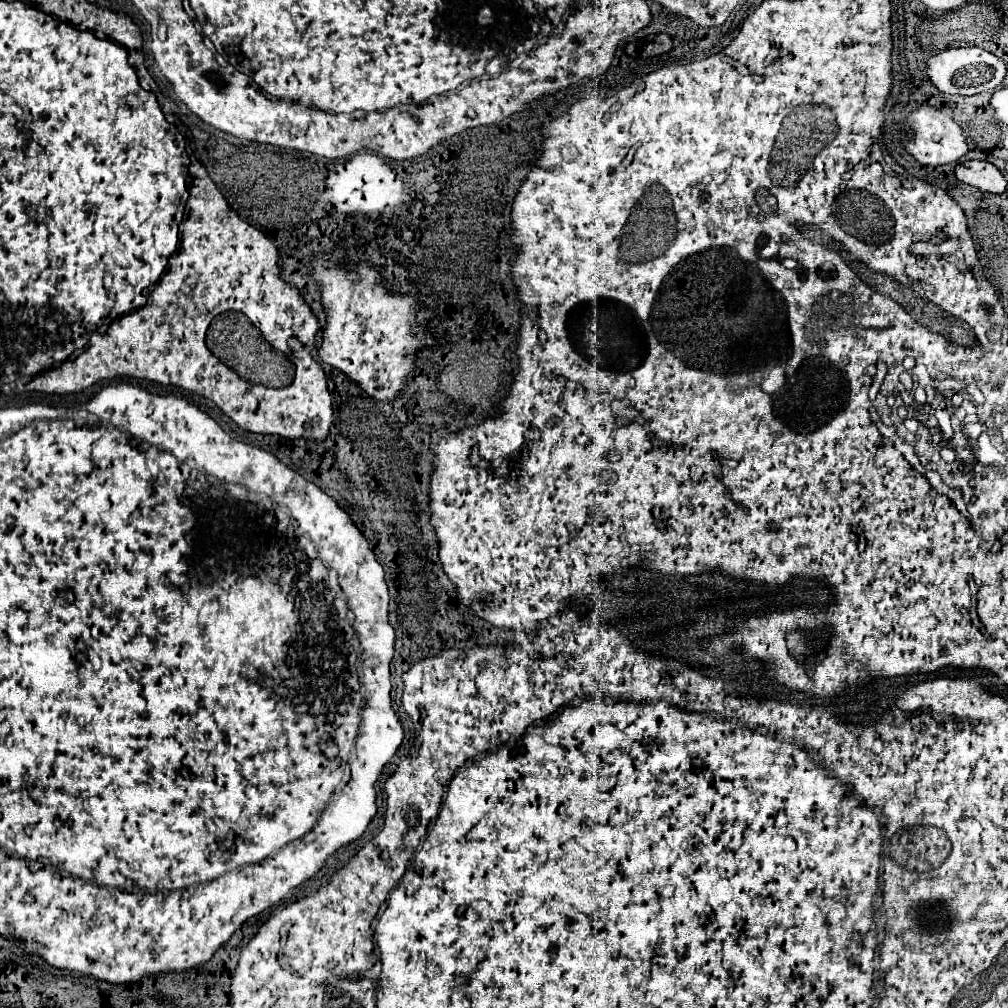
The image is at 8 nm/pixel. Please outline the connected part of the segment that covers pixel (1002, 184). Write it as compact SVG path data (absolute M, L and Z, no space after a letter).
M964 160L954 166L954 176L968 184L974 186L982 192L992 192L992 194L1002 194L1006 190L1006 178L1002 172L986 162L986 160Z

